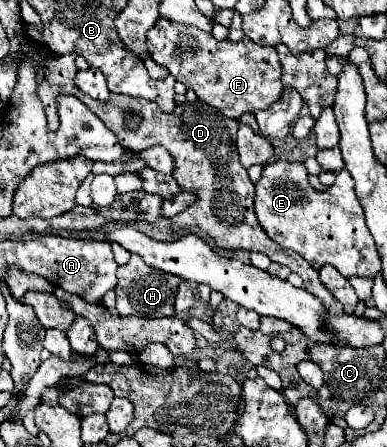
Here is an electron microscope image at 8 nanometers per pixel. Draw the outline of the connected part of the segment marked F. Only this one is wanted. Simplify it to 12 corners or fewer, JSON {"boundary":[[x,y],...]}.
{"boundary":[[159,18],[157,64],[227,118],[281,100],[273,46]]}

